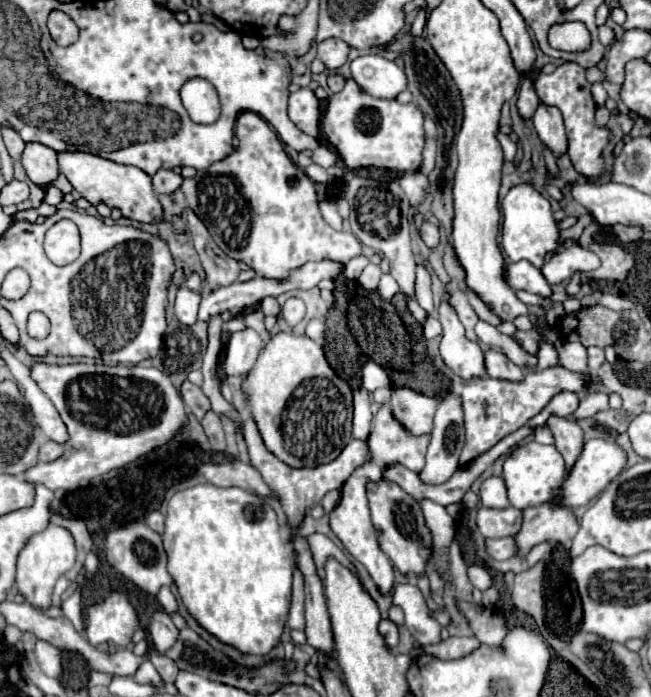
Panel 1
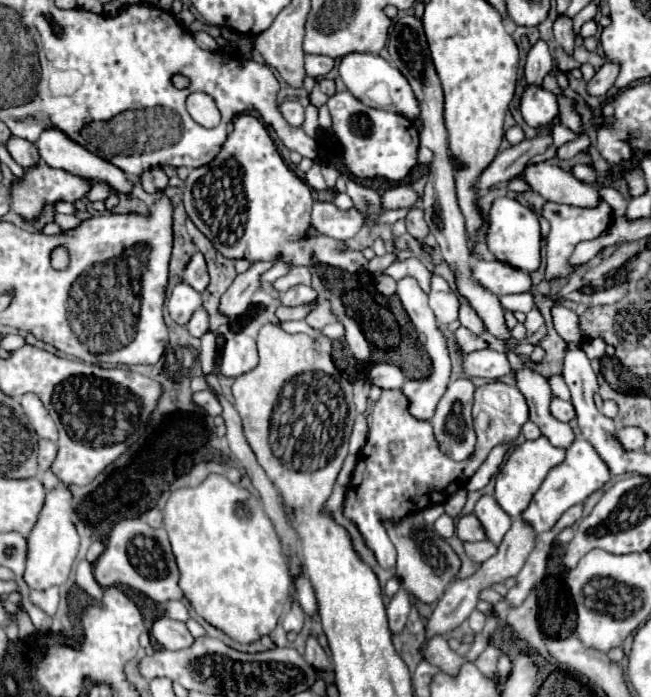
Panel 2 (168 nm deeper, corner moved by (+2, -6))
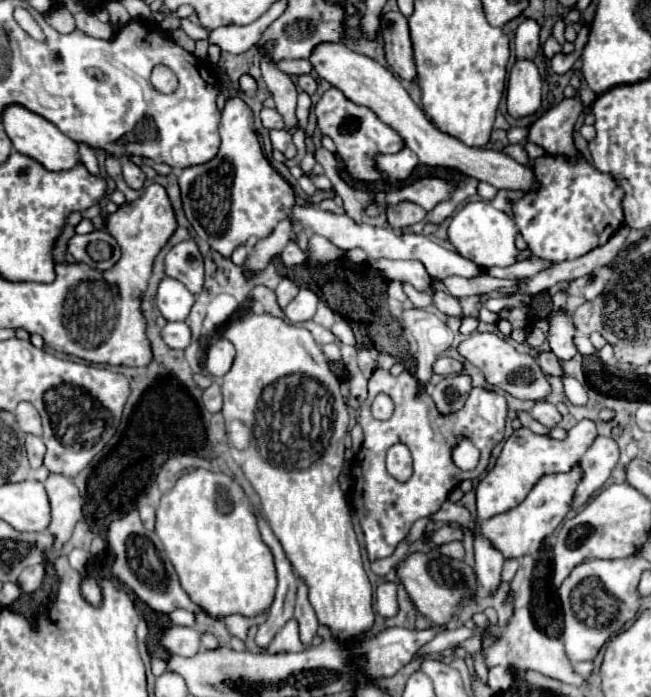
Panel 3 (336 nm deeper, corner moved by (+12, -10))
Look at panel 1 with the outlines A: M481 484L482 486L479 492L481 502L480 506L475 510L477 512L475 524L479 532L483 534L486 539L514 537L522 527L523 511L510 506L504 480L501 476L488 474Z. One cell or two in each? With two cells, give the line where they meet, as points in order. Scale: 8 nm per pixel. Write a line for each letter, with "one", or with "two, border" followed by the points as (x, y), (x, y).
A: two, border (480, 506), (497, 508), (509, 506)

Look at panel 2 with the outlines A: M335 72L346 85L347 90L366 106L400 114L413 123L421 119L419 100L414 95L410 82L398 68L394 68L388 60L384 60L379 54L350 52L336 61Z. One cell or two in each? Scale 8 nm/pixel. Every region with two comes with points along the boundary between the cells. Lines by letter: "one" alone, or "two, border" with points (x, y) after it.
A: one

